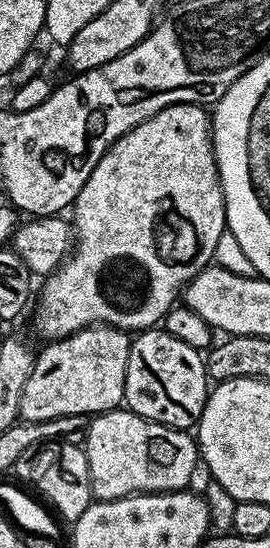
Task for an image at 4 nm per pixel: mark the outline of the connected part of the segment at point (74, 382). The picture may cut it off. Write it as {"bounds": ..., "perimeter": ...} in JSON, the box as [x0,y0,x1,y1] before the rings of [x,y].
{"bounds":[19,325,131,423],"perimeter":[[[94,325],[92,327],[84,327],[81,331],[76,331],[74,335],[68,335],[66,339],[54,339],[44,344],[42,351],[38,350],[35,355],[35,362],[31,373],[27,377],[27,385],[23,385],[23,397],[19,401],[19,409],[21,410],[20,418],[27,423],[35,421],[51,421],[59,417],[67,417],[68,415],[84,415],[92,417],[102,415],[105,411],[118,410],[125,402],[125,378],[127,377],[127,357],[129,356],[129,344],[131,335],[128,331],[121,331],[117,327],[106,327],[104,325]]]}

